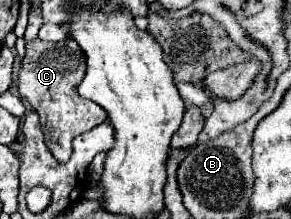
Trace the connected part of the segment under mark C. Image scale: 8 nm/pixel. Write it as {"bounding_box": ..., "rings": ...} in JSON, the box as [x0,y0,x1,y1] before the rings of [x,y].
{"bounding_box":[17,39,107,163],"rings":[[[35,39],[27,43],[27,55],[19,71],[17,87],[21,97],[25,97],[39,113],[47,145],[59,163],[65,163],[71,157],[71,143],[75,135],[81,135],[93,129],[95,125],[107,121],[107,111],[103,111],[103,107],[83,99],[77,93],[77,87],[83,81],[85,73],[87,73],[85,55],[83,51],[79,51],[79,45],[73,39],[63,39],[57,43]]]}

